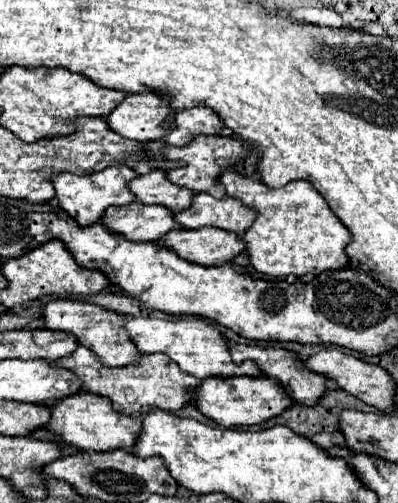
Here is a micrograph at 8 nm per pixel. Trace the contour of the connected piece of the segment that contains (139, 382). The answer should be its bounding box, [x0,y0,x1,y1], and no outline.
[54,345,200,417]

